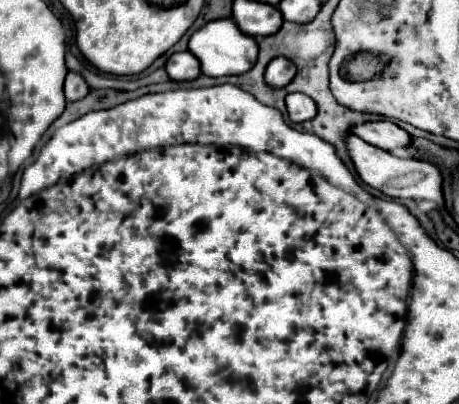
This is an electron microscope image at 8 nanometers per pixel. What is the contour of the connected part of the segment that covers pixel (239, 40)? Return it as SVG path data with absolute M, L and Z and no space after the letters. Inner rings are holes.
M211 20L203 28L191 34L189 52L201 62L201 74L205 76L233 76L251 70L257 62L257 44L251 36L243 34L233 20Z

